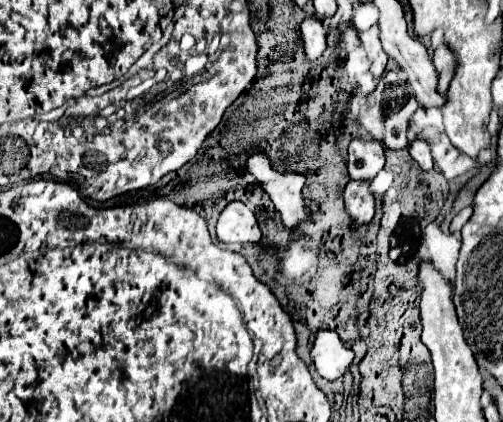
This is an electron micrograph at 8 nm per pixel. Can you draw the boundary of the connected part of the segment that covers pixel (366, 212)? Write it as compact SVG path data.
M350 180L344 190L346 210L354 218L354 226L368 224L376 212L374 194L368 190L368 180Z

